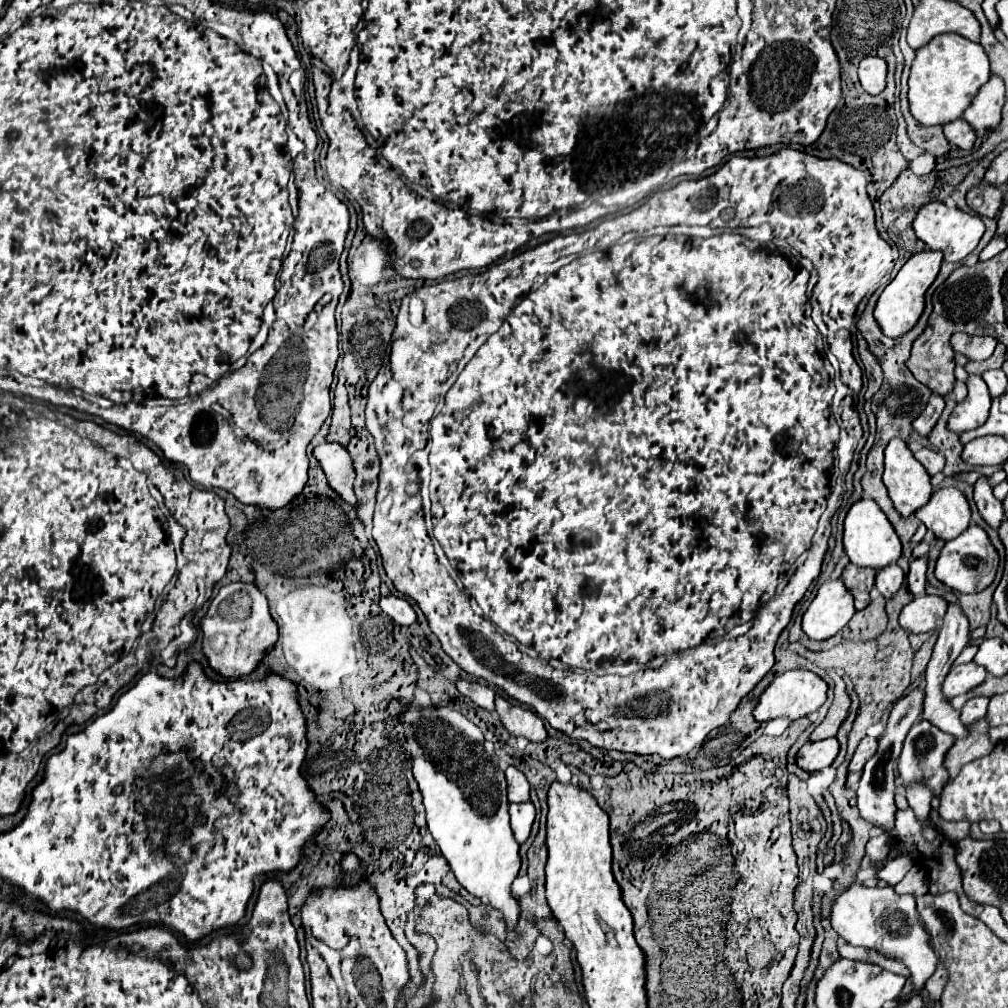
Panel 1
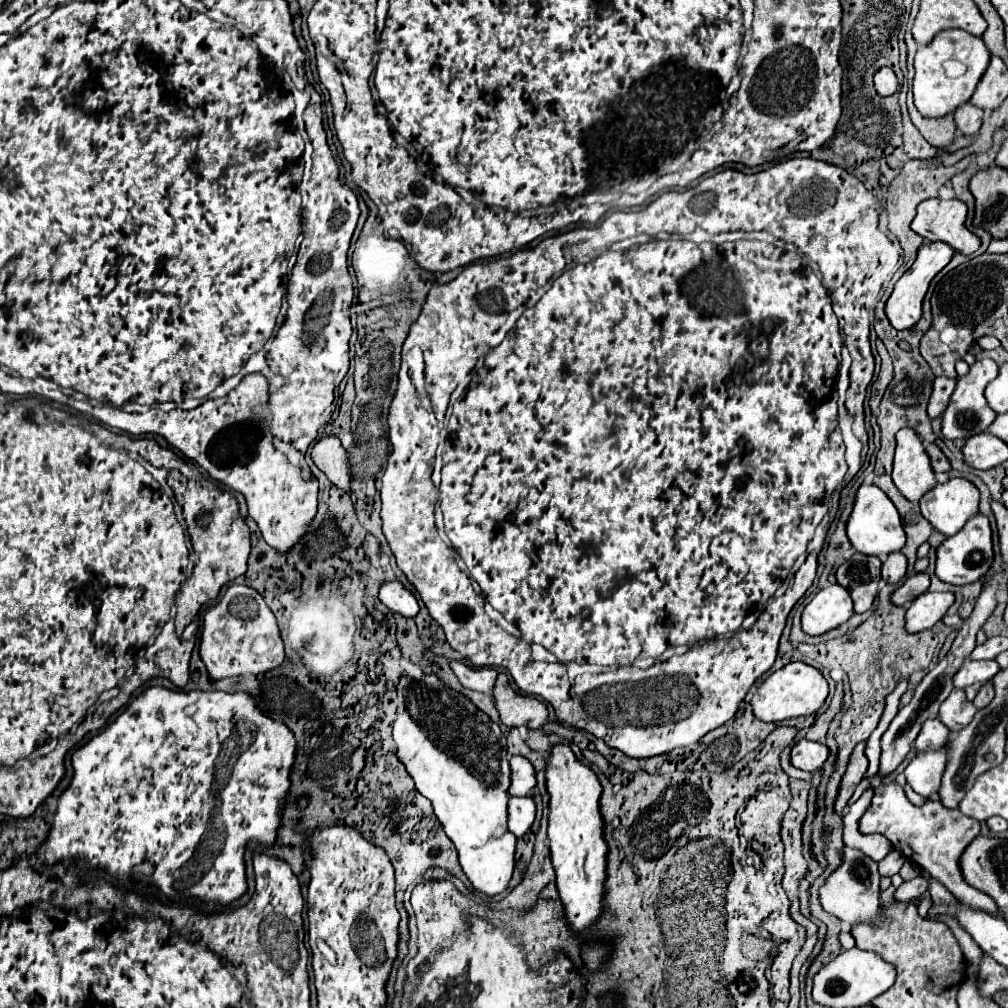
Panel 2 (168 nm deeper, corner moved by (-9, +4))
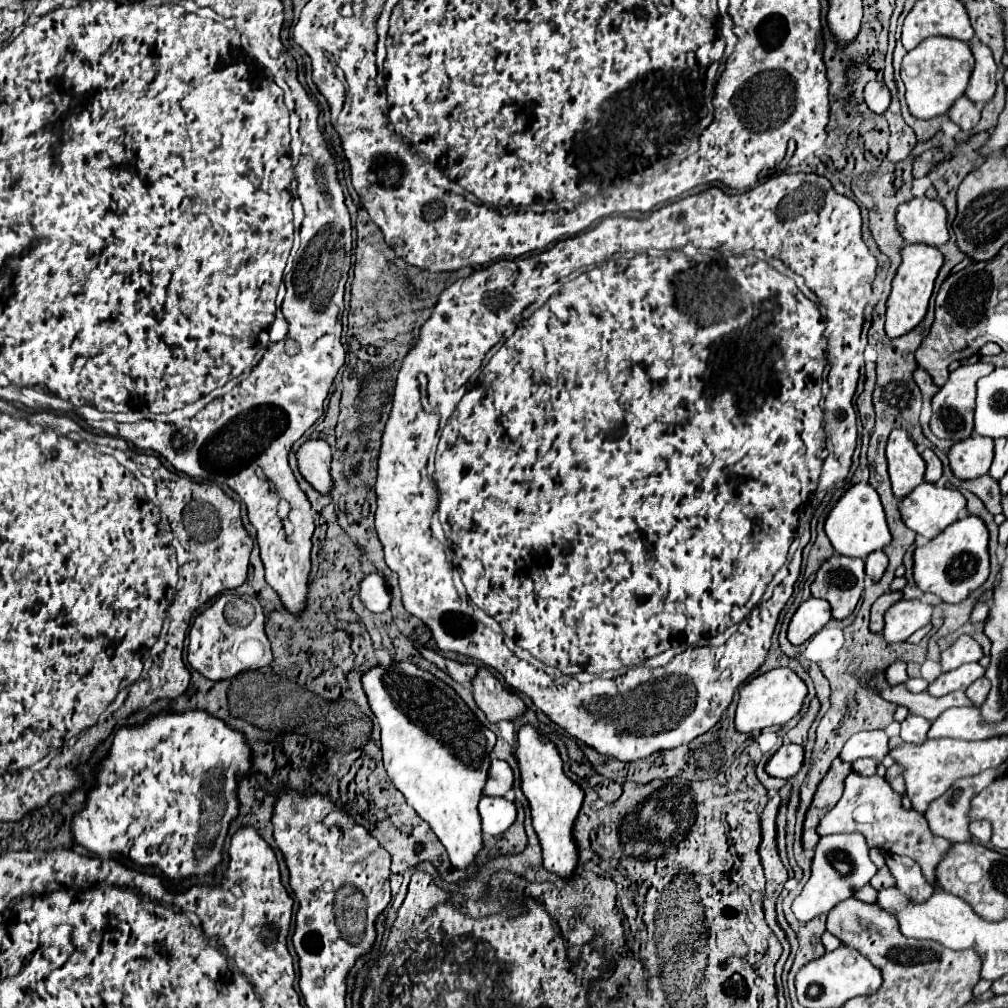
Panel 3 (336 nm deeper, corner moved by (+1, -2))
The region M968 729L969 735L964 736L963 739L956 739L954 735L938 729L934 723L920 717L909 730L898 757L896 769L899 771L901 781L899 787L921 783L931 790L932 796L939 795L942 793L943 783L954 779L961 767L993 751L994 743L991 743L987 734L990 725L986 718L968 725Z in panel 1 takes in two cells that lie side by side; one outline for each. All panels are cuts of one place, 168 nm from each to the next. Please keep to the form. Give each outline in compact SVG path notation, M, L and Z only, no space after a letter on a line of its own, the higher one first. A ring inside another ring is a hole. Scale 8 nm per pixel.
M920 717L909 730L904 740L901 754L898 757L896 769L899 771L899 779L901 781L899 787L921 783L931 790L932 796L942 793L943 783L950 780L949 773L945 768L945 755L955 741L954 735L938 729L934 723Z
M986 718L973 725L968 725L968 729L969 735L964 736L963 739L956 739L945 755L945 768L950 779L954 779L961 767L967 763L980 759L993 751L994 743L991 743L987 734L990 725Z

